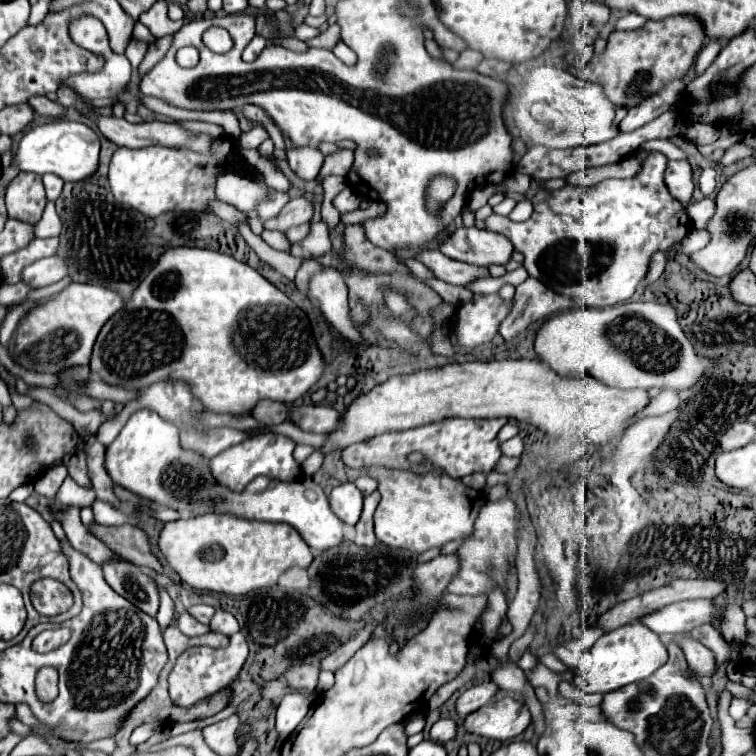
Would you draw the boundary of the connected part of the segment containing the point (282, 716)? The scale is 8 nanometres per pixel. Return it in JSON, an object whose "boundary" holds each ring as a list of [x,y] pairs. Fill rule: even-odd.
{"boundary":[[[300,692],[286,694],[280,700],[278,712],[276,712],[276,730],[278,730],[278,734],[288,736],[290,732],[294,732],[294,728],[304,720],[308,708],[310,708],[310,702],[306,700],[304,694],[300,694]]]}

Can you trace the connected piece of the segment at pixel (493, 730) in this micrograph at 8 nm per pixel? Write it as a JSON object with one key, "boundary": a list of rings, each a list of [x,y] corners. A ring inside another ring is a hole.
{"boundary":[[[512,696],[490,702],[464,720],[464,728],[492,740],[510,740],[526,730],[530,724],[528,708]]]}

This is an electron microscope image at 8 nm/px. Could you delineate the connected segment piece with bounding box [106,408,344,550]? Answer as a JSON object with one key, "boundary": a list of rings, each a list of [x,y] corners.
{"boundary":[[[148,408],[134,412],[118,438],[108,446],[106,470],[116,486],[126,488],[152,504],[168,506],[178,514],[216,512],[244,520],[284,522],[296,528],[312,550],[334,548],[344,540],[344,522],[330,510],[328,496],[312,478],[304,476],[294,482],[282,482],[268,480],[268,476],[256,476],[244,492],[232,492],[216,482],[208,460],[204,460],[200,452],[184,450],[180,446],[176,426]]]}

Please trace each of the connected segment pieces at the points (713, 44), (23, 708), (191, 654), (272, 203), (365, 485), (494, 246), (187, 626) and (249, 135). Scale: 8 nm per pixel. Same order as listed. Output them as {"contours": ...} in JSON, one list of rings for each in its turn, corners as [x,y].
{"contours":[[[[714,38],[702,48],[702,52],[700,52],[698,60],[696,60],[696,74],[704,74],[704,70],[706,70],[706,68],[712,64],[712,60],[718,56],[720,48],[722,48],[722,40],[714,40]]],[[[16,704],[16,718],[18,718],[20,722],[32,726],[32,728],[36,726],[36,720],[34,720],[34,716],[30,714],[30,708],[28,708],[26,704]]],[[[238,632],[230,638],[230,646],[226,648],[208,648],[208,646],[194,646],[188,648],[176,662],[168,682],[170,682],[170,696],[174,700],[174,704],[178,706],[192,706],[194,702],[222,690],[224,686],[228,686],[232,680],[238,678],[244,662],[248,658],[248,644],[246,638]]],[[[270,190],[270,200],[268,200],[268,202],[262,202],[256,212],[258,212],[258,216],[260,216],[262,220],[268,220],[268,218],[272,218],[272,216],[278,216],[278,212],[284,208],[284,204],[286,204],[288,200],[290,200],[288,194]]],[[[360,476],[360,478],[356,480],[356,488],[366,496],[366,494],[370,494],[372,490],[378,488],[378,480],[376,480],[376,478],[372,480],[372,476]]],[[[462,226],[440,246],[440,252],[460,262],[490,266],[508,264],[514,246],[506,236],[500,236],[498,232]]],[[[184,612],[178,620],[178,628],[186,634],[186,636],[202,636],[206,634],[210,628],[206,624],[200,624],[198,620],[194,620],[188,612]]],[[[258,125],[250,131],[242,133],[239,138],[239,144],[245,149],[256,149],[267,138],[269,138],[269,134],[265,128]]]]}

